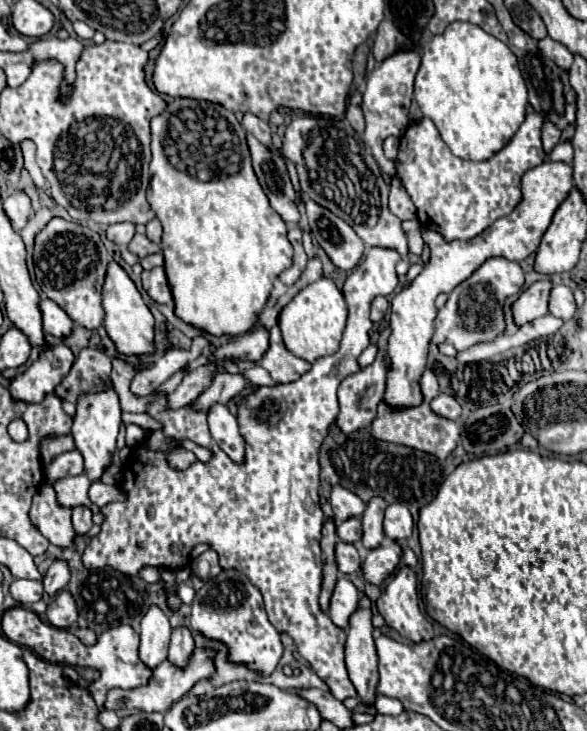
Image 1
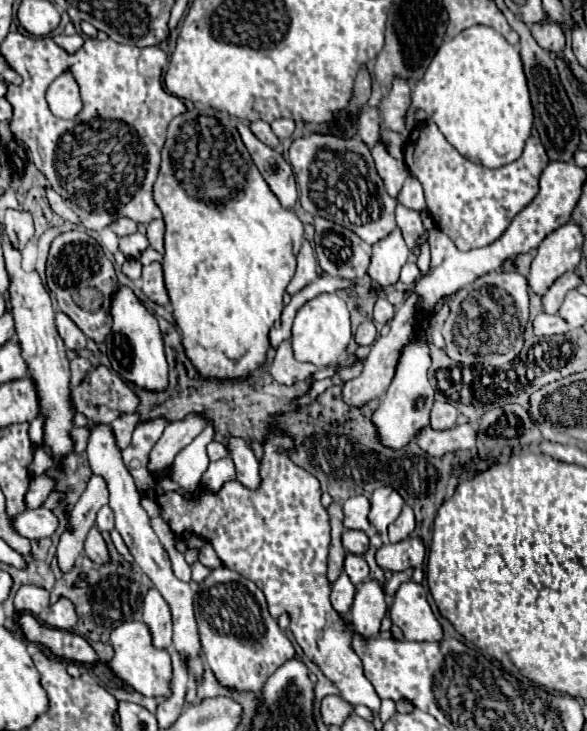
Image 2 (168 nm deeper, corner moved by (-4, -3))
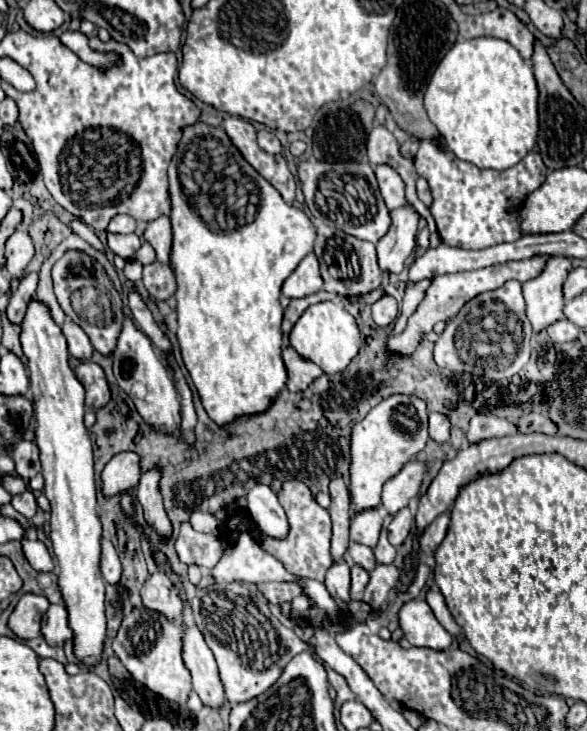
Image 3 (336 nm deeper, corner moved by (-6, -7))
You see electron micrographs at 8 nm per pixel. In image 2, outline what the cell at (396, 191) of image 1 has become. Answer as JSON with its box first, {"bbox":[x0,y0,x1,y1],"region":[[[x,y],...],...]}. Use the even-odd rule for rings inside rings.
{"bbox":[398,176,426,212],"region":[[[414,176],[406,178],[406,182],[404,182],[404,186],[402,186],[400,194],[398,194],[398,202],[404,204],[410,210],[416,210],[416,212],[422,212],[426,208],[422,186]]]}

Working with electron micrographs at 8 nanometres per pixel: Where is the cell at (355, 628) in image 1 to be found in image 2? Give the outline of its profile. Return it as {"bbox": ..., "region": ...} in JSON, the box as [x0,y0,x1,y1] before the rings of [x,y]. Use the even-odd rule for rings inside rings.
{"bbox":[348,580,386,640],"region":[[[366,580],[356,592],[348,620],[352,624],[352,630],[364,640],[376,638],[380,634],[380,622],[386,614],[384,598],[386,596],[382,586],[374,580]]]}

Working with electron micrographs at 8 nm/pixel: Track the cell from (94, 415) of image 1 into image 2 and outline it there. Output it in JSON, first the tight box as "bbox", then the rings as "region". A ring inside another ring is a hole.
{"bbox":[88,424,204,678],"region":[[[88,424],[90,436],[88,436],[88,464],[92,474],[102,474],[102,478],[108,484],[110,490],[110,508],[114,512],[116,518],[116,530],[120,532],[120,536],[124,538],[126,546],[130,548],[136,564],[142,568],[142,572],[152,580],[154,588],[162,594],[162,598],[168,602],[170,612],[172,612],[172,622],[174,622],[174,650],[178,650],[180,654],[184,654],[186,662],[188,662],[188,672],[198,678],[204,672],[204,658],[200,656],[200,640],[198,640],[198,628],[196,628],[196,620],[194,620],[194,592],[190,588],[190,584],[180,582],[170,566],[170,558],[166,554],[166,550],[162,548],[156,532],[150,526],[150,518],[148,514],[142,510],[140,506],[140,494],[138,488],[134,484],[134,478],[130,478],[130,472],[126,470],[124,462],[122,462],[122,452],[116,444],[116,436],[110,424]]]}

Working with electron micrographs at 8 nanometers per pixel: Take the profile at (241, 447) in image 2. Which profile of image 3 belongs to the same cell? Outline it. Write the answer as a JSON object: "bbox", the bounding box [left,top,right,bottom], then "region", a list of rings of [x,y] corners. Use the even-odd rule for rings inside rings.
{"bbox":[248,484,288,538],"region":[[[256,484],[248,496],[248,512],[250,518],[256,522],[258,530],[262,534],[268,534],[270,538],[286,538],[288,534],[288,520],[284,514],[284,508],[280,506],[276,494],[270,490],[270,486]]]}

